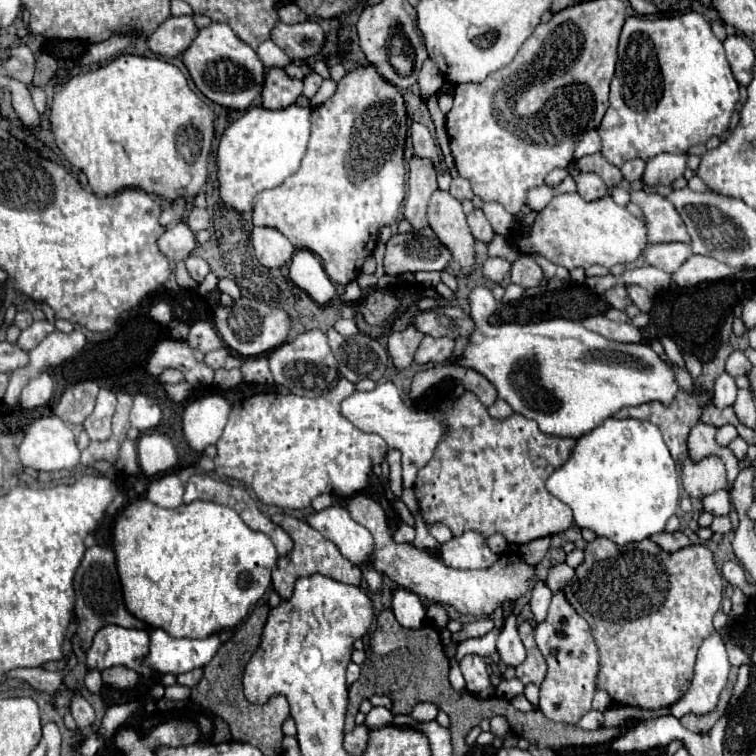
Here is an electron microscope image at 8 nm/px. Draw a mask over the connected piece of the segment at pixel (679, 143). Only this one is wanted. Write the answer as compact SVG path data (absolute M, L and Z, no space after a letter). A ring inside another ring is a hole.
M689 11L671 19L639 19L629 17L623 25L619 39L619 61L615 77L611 81L609 109L601 121L603 157L621 167L629 159L651 159L659 153L687 153L691 145L705 143L711 137L719 137L729 129L731 115L739 101L737 81L725 57L723 43L711 31L711 25L703 15Z

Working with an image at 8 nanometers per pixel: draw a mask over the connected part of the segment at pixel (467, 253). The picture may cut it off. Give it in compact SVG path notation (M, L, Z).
M437 189L429 201L429 225L437 237L453 253L453 263L445 269L453 275L471 273L475 267L473 261L473 235L465 221L461 203L451 197L447 191Z

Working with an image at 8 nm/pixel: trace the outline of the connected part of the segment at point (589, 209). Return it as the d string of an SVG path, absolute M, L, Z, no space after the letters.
M579 193L555 195L549 205L539 211L537 221L531 227L531 235L511 237L511 241L519 247L519 251L535 251L567 269L587 269L595 263L605 267L613 267L617 263L629 265L639 259L649 245L645 221L631 215L625 207L619 207L611 197L585 203Z

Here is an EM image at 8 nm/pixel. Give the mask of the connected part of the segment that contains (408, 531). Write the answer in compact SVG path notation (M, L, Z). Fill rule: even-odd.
M405 523L399 525L397 531L393 533L393 539L395 539L397 543L411 543L413 537L415 537L415 529L409 527L409 525L405 525Z

